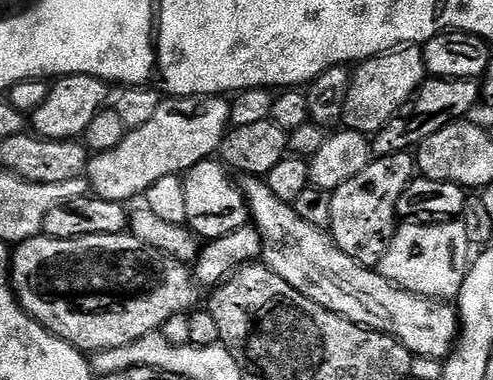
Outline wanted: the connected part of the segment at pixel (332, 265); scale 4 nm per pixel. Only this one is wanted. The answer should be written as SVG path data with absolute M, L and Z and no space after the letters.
M243 177L241 188L250 220L263 240L262 264L281 275L289 287L355 325L396 337L416 357L446 359L451 356L459 335L459 315L454 304L419 297L394 285L374 268L357 263L337 247L328 230L305 223L305 219L297 215L294 204L277 199L264 178Z

